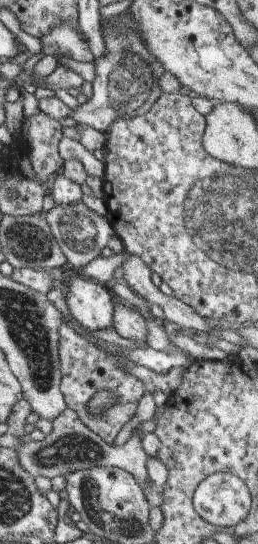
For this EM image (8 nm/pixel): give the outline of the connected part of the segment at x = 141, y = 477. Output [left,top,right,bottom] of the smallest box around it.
[16,410,160,507]

